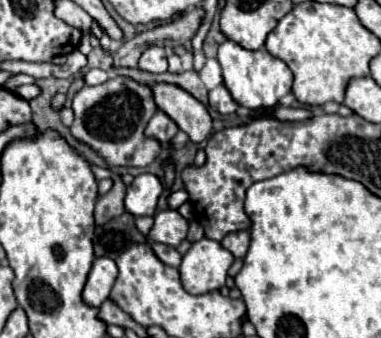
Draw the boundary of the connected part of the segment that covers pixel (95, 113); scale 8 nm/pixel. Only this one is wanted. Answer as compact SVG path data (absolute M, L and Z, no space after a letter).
M113 77L103 85L83 87L73 97L73 113L75 121L71 125L71 133L93 147L111 167L145 167L149 165L161 151L159 141L145 137L145 125L157 111L151 89L147 85L139 85L129 77Z

